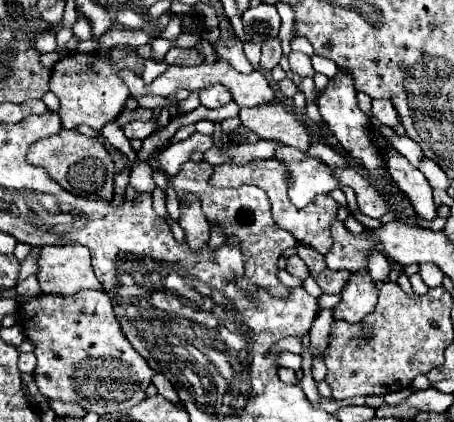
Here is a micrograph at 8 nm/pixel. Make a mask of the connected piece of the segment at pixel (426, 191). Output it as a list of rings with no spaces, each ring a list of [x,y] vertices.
[[[386,146],[384,148],[384,160],[386,168],[392,176],[392,180],[398,184],[404,196],[408,196],[408,202],[416,210],[416,214],[424,220],[436,218],[436,204],[432,200],[432,186],[428,184],[426,176],[414,168],[396,148]]]

